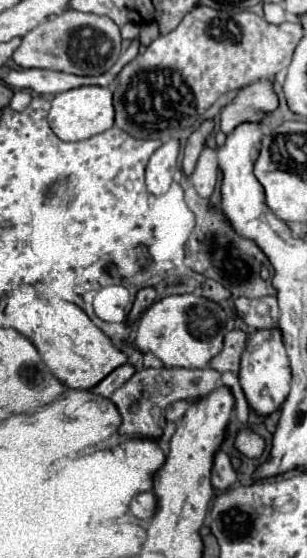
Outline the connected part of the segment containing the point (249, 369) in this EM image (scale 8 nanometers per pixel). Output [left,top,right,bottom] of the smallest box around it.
[239,331,291,417]

